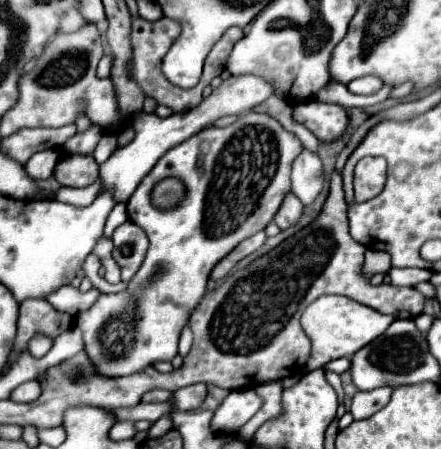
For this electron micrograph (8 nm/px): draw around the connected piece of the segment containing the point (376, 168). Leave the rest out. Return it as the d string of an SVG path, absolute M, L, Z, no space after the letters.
M364 157L356 169L361 169L360 184L356 187L356 202L361 203L382 191L386 183L386 161L382 157Z

